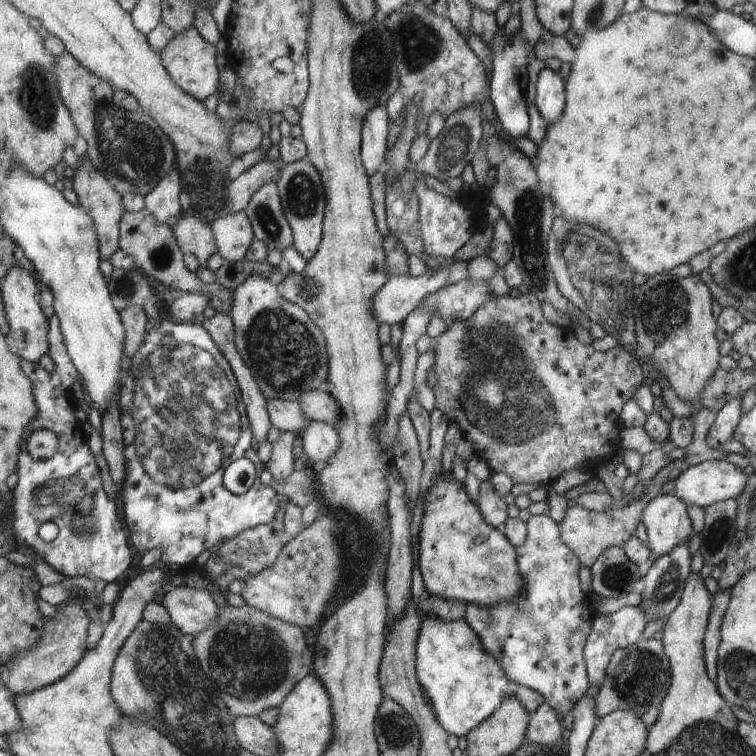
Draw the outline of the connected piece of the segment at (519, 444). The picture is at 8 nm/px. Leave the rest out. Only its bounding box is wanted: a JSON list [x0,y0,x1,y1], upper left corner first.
[431,292,644,485]

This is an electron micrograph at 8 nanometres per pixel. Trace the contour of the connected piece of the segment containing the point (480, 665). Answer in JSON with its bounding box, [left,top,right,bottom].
[416,615,513,737]

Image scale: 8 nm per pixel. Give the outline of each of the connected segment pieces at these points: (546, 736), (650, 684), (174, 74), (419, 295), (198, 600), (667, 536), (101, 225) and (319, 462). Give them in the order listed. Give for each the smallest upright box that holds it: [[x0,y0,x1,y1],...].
[[526,702,564,746],[595,638,671,719],[161,28,219,101],[372,265,450,324],[161,587,219,637],[642,492,692,558],[74,155,125,261],[301,421,340,466]]

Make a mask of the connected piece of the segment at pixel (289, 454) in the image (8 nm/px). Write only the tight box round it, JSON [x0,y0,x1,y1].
[265,432,296,484]

